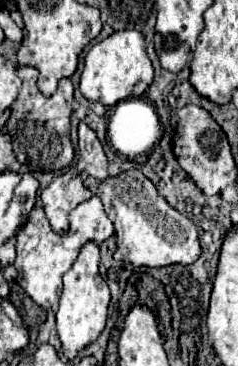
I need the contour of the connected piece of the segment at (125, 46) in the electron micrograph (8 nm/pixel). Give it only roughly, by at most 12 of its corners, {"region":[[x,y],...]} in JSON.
{"region":[[135,29],[85,55],[81,93],[105,107],[139,97],[153,81]]}

